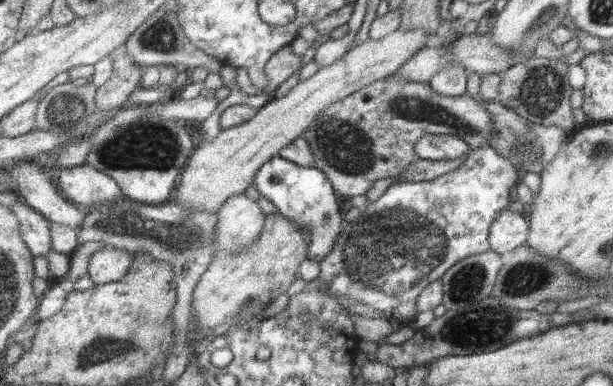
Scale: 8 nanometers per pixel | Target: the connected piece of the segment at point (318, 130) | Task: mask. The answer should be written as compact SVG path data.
M389 76L325 108L321 115L311 122L304 136L315 153L316 166L327 174L337 193L348 199L365 195L379 179L399 176L408 165L417 161L419 140L427 134L459 136L471 145L472 149L481 148L489 146L487 140L494 135L494 122L491 121L491 113L487 113L486 107L479 105L466 94L457 97L441 95L435 92L429 82Z

